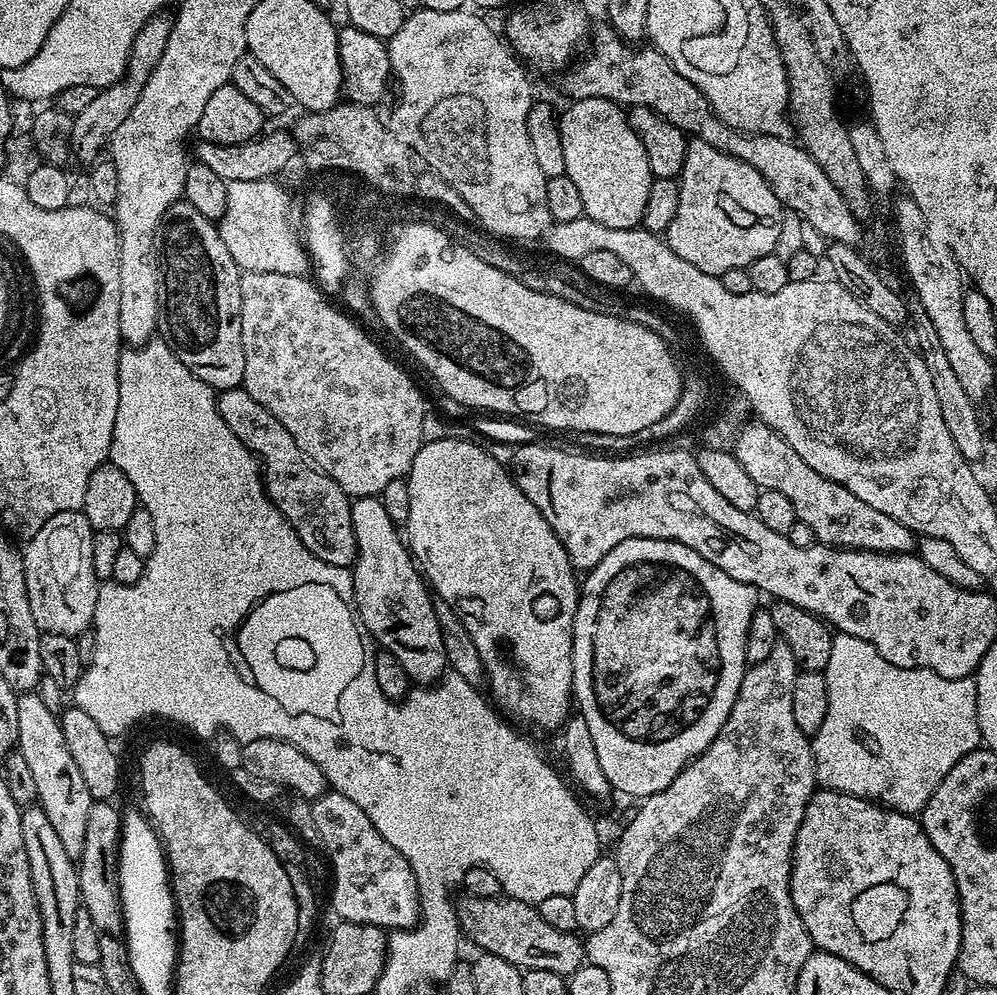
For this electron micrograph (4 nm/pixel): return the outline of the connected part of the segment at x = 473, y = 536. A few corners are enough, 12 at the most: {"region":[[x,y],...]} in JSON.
{"region":[[428,440],[406,540],[491,703],[559,729],[578,576],[505,465]]}

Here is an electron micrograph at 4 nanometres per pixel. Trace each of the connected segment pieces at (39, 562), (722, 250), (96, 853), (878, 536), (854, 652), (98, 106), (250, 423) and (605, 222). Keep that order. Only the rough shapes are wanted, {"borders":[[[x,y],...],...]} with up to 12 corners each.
{"borders":[[[83,511],[23,545],[41,633],[92,628],[98,581]],[[692,138],[670,250],[720,277],[775,253],[786,209]],[[93,803],[78,858],[80,907],[120,936],[120,825]],[[770,425],[734,451],[831,548],[911,553],[914,533],[830,482]],[[833,635],[816,783],[919,814],[981,747],[975,679]],[[151,16],[124,77],[72,116],[72,154],[101,159],[166,50],[173,17]],[[243,386],[216,409],[302,546],[356,562],[352,500]],[[625,109],[559,113],[584,215],[637,227],[654,177]]]}

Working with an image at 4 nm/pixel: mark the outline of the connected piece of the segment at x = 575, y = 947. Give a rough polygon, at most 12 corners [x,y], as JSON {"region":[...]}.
{"region":[[500,896],[455,901],[460,931],[518,969],[568,977],[586,960],[576,932]]}

